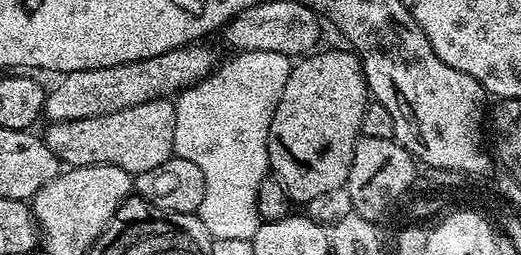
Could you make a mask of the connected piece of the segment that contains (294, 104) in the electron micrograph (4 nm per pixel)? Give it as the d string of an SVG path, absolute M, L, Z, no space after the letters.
M320 49L301 58L293 66L286 81L286 89L282 89L278 109L274 109L274 117L270 121L268 166L271 174L275 175L278 181L282 181L293 204L312 203L339 187L341 190L348 181L356 140L361 138L362 113L370 102L370 92L364 72L360 70L359 55L351 49L343 50Z

